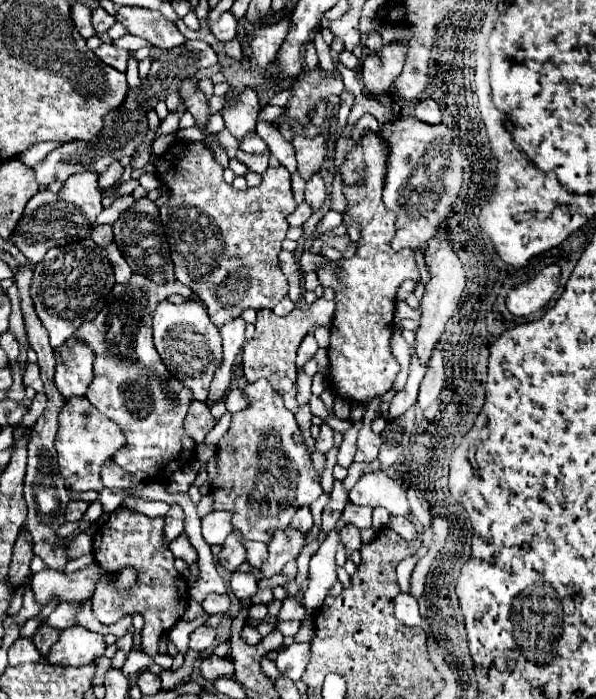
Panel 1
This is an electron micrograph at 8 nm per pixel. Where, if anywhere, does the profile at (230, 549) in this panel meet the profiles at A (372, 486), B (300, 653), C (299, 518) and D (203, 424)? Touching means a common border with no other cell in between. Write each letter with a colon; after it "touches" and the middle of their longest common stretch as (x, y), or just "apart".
A: apart
B: apart
C: apart
D: apart

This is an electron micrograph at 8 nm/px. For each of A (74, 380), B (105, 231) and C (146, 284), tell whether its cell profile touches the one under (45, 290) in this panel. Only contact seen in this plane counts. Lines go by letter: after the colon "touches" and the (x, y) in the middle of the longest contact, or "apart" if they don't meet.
A: touches (64, 343)
B: touches (96, 243)
C: touches (97, 314)

